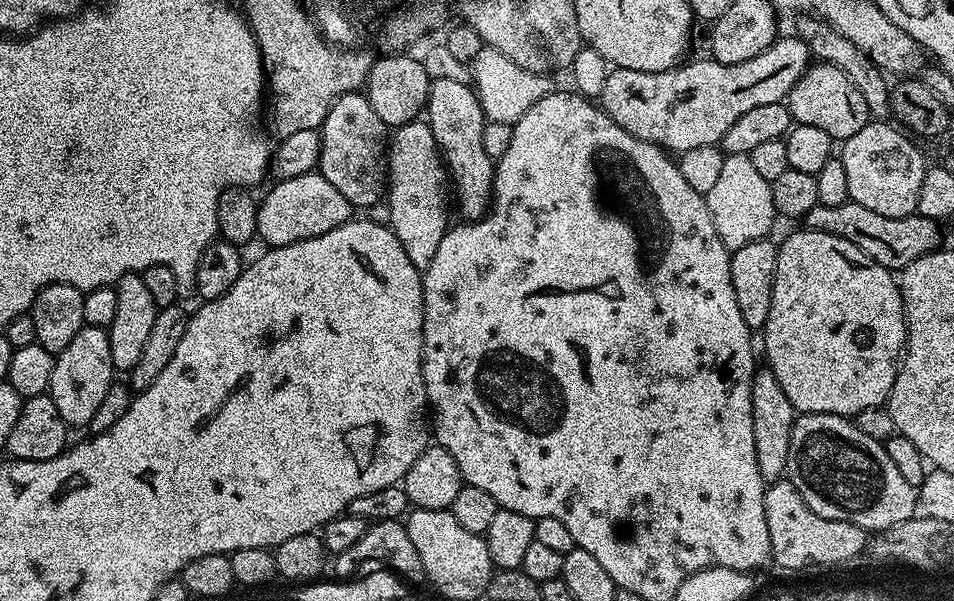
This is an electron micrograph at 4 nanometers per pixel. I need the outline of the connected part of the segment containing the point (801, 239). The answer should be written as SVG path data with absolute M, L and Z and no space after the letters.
M815 230L792 232L784 241L779 241L776 253L778 266L774 274L774 294L770 306L770 318L766 318L766 326L762 329L764 336L764 356L767 368L778 378L778 386L786 398L795 406L797 413L821 412L835 416L855 417L857 412L866 410L866 406L881 406L892 392L892 384L896 381L898 361L906 344L906 325L904 323L904 303L900 297L900 285L897 277L887 268L883 268L874 258L862 254L854 242L846 242L846 238L838 238L834 234L826 234Z

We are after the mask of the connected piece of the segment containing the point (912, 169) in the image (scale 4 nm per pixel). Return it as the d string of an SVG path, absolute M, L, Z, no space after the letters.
M870 122L862 126L858 134L842 141L838 159L846 170L850 200L858 202L858 206L875 210L882 214L882 218L906 218L916 212L926 161L915 144L917 141L907 131L901 130L895 123L884 123L888 122Z

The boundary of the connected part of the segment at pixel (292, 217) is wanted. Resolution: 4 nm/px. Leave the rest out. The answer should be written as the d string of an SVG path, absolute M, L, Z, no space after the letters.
M319 171L277 180L271 186L256 209L256 235L265 240L268 248L290 246L299 240L318 238L318 234L330 234L330 230L338 230L338 226L353 219L352 204Z

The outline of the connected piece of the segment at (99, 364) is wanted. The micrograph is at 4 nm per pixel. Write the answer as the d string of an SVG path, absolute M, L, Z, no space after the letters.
M84 327L78 334L74 334L74 342L66 346L56 356L54 374L50 378L48 392L54 406L58 406L58 414L73 429L88 426L102 398L110 390L114 381L114 369L110 358L110 338L102 328Z

